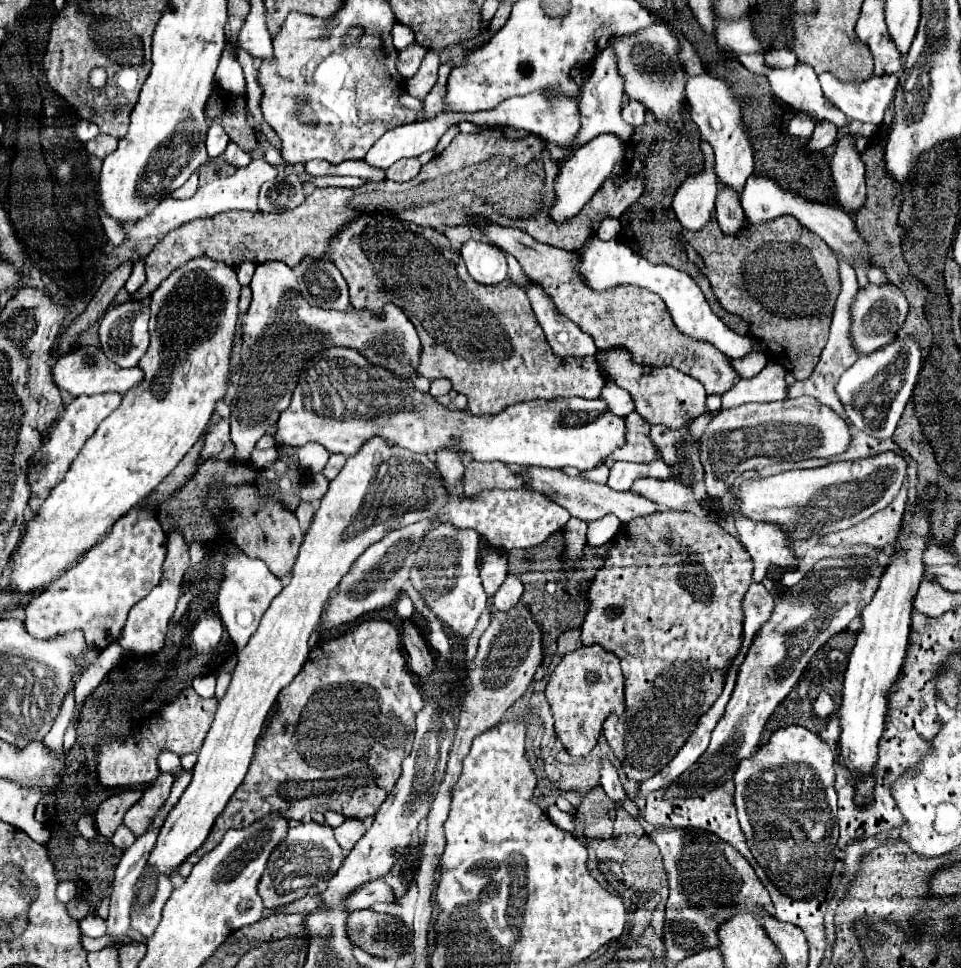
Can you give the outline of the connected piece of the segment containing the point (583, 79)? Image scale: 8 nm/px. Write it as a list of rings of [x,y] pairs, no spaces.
[[[579,63],[579,65],[571,67],[571,75],[569,77],[581,89],[587,83],[587,79],[591,77],[591,73],[593,73],[593,63]]]

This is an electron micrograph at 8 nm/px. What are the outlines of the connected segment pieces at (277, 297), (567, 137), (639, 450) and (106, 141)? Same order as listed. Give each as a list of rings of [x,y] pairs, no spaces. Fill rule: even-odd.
[[[283,261],[259,263],[251,289],[253,301],[241,333],[243,373],[239,387],[245,389],[245,393],[237,393],[231,403],[231,441],[239,461],[251,459],[255,443],[269,431],[271,425],[275,425],[279,413],[287,409],[305,359],[321,353],[321,349],[337,345],[349,347],[359,351],[371,365],[383,367],[403,381],[415,383],[419,377],[417,367],[421,363],[421,339],[415,325],[393,303],[387,303],[377,313],[353,307],[347,311],[311,307],[299,293],[299,281],[293,269]]]
[[[535,91],[523,97],[509,97],[507,101],[501,101],[495,109],[491,111],[477,111],[471,113],[475,119],[471,123],[477,123],[481,127],[491,127],[491,125],[513,125],[519,129],[525,129],[529,133],[539,135],[541,139],[555,143],[555,145],[563,145],[563,149],[567,151],[567,147],[573,147],[575,135],[579,133],[581,121],[579,121],[579,103],[577,103],[579,95],[575,97],[567,97],[559,91],[551,91],[549,97],[545,91]]]
[[[633,411],[625,417],[627,421],[627,445],[623,449],[617,449],[611,457],[607,457],[607,463],[613,461],[635,461],[635,463],[651,463],[657,459],[657,447],[649,437],[649,423]]]
[[[97,135],[95,139],[85,143],[85,149],[87,149],[87,153],[91,153],[95,157],[105,159],[109,153],[113,153],[117,149],[117,139],[111,135]]]

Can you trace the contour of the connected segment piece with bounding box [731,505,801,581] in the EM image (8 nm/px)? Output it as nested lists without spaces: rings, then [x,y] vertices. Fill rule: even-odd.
[[[731,505],[731,515],[739,531],[739,541],[749,549],[753,559],[753,579],[761,581],[769,565],[779,567],[799,567],[801,559],[795,555],[793,541],[789,533],[779,523],[753,521],[739,511],[739,505]]]

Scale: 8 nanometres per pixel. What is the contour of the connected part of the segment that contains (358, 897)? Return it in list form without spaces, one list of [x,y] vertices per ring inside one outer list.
[[[383,879],[363,885],[361,889],[357,889],[345,901],[345,905],[347,905],[349,911],[363,909],[363,907],[373,907],[375,903],[393,903],[393,905],[399,905],[399,897],[395,895],[395,891]]]

